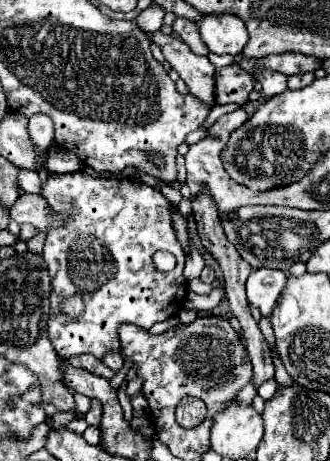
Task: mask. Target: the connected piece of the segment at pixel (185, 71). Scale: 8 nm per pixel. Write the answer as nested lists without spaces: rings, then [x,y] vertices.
[[[162,31],[152,33],[150,39],[162,49],[166,61],[174,71],[178,71],[180,79],[188,85],[190,93],[200,97],[208,107],[212,107],[216,103],[212,101],[212,77],[216,69],[208,61],[208,57],[194,55],[184,41],[172,35],[164,35]]]

